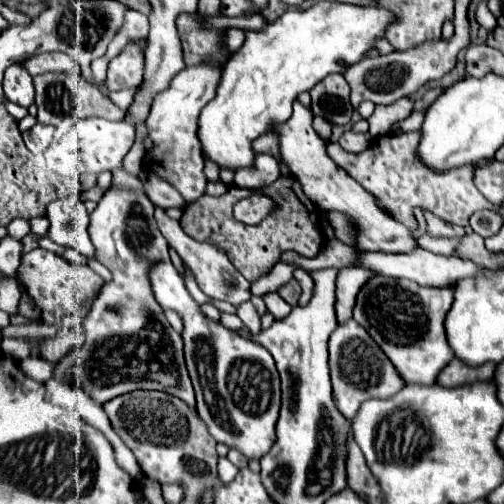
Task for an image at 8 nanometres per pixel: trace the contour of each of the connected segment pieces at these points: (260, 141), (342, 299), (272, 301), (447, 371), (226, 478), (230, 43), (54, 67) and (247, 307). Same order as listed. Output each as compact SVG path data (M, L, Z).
M268 131L262 137L258 137L252 143L252 147L254 147L256 153L270 153L272 157L276 157L280 161L280 153L278 153L278 147L276 147L276 135L272 135L272 131Z
M360 267L343 268L339 271L336 279L336 315L338 321L344 323L353 317L353 309L356 303L358 291L366 281L370 281L374 273L370 269Z
M278 293L266 295L266 297L264 297L264 303L266 303L268 311L274 315L274 319L284 319L284 317L292 311L292 307L290 307Z
M452 359L438 375L438 385L442 387L460 387L470 385L476 381L492 381L494 377L494 363L486 363L484 367L468 367L460 359Z
M220 457L218 459L218 481L220 483L230 483L238 473L238 467L234 467L226 457Z
M228 29L228 33L224 35L224 49L228 51L228 55L232 55L234 51L238 51L244 43L244 31L242 29Z
M42 53L24 61L24 67L32 75L40 75L48 71L72 71L76 69L76 63L66 53Z
M246 301L246 303L242 303L240 307L238 307L238 313L236 313L240 319L242 319L242 323L246 325L246 329L250 331L250 333L260 333L260 315L256 313L256 309L254 309L254 305L250 303L250 301Z

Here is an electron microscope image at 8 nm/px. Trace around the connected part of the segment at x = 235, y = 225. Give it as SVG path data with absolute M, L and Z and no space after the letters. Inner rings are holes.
M286 177L286 179L280 179L280 181L262 189L262 193L268 195L276 203L276 209L260 225L240 223L232 215L234 203L252 195L252 193L254 191L240 189L240 187L232 185L232 187L228 187L228 193L224 193L222 197L202 195L202 199L192 203L192 207L186 207L186 211L180 219L184 233L196 241L222 247L226 251L228 259L232 261L232 265L248 281L256 281L258 277L270 273L272 267L280 261L282 251L298 251L308 258L318 255L322 241L324 241L324 235L320 235L318 209L300 191L300 183L296 183L292 177Z

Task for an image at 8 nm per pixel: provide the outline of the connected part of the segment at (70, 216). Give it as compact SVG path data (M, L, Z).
M74 197L52 201L48 205L48 219L50 219L48 237L54 243L78 249L82 255L90 259L92 271L96 271L106 283L112 281L110 271L92 259L94 247L88 237L88 211L80 201L76 201Z

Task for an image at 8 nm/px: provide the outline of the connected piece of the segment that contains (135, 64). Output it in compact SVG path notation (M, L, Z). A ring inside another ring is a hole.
M128 43L108 67L108 89L122 91L136 87L144 79L144 51L136 43Z

